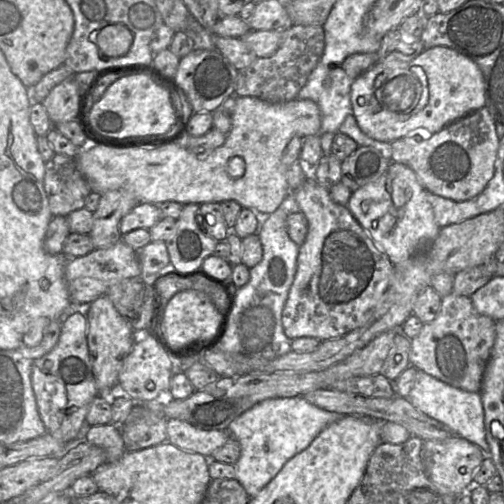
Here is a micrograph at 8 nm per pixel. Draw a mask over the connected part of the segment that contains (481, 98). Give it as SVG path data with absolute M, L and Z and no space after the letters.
M436 46L410 61L377 61L354 79L350 98L359 128L374 140L392 143L414 133L436 133L485 107L485 81L472 60L453 49Z

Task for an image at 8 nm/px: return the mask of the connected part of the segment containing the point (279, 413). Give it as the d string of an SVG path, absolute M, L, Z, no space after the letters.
M303 396L266 399L242 413L227 431L237 440L241 455L235 464L236 477L253 498L279 473L284 464L305 450L328 425L342 417L308 402Z

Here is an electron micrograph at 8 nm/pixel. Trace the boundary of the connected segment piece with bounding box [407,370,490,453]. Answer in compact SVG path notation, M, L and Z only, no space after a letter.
M418 370L414 386L407 399L424 414L447 425L456 435L478 445L486 453L490 451L486 441L484 409L480 392L469 392L455 388L422 370Z

